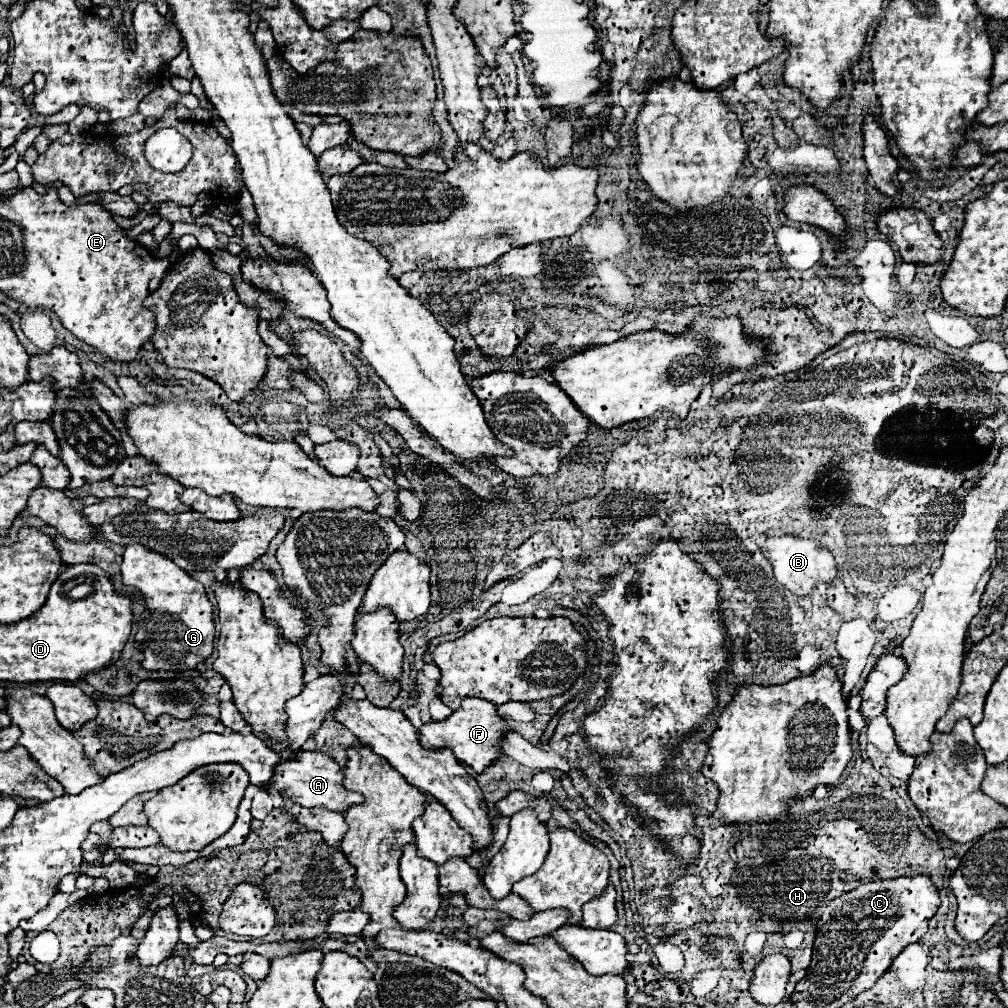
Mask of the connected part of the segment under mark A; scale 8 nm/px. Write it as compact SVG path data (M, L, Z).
M300 752L300 760L286 760L278 764L278 772L274 774L272 782L268 784L268 794L274 792L286 792L290 800L294 800L300 806L324 806L332 812L344 814L348 806L362 804L364 796L352 790L346 790L342 784L342 768L336 764L336 760L330 754L324 752Z

